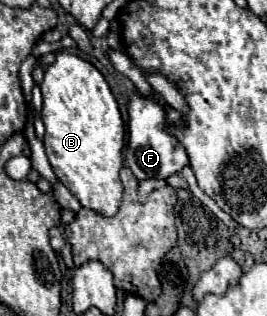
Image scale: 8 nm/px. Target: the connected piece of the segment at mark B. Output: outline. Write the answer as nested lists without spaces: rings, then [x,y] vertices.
[[[61,53],[57,55],[55,63],[45,69],[45,77],[41,83],[43,93],[43,109],[41,117],[45,123],[45,153],[47,159],[55,171],[55,177],[73,193],[73,197],[85,207],[95,211],[101,217],[111,217],[117,213],[123,185],[119,179],[119,171],[123,167],[123,139],[125,139],[125,127],[123,119],[117,107],[117,101],[105,81],[105,77],[87,61],[83,61],[77,55]]]

